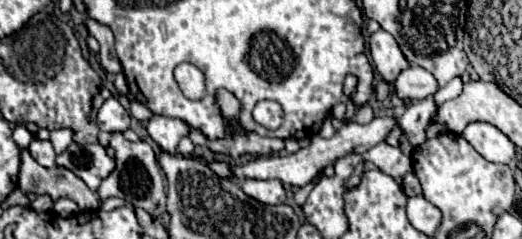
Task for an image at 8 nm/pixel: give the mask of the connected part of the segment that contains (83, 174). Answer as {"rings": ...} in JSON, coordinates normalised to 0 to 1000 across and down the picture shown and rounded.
{"rings":[[[138,598],[123,640],[107,657],[107,682],[146,724],[172,799],[184,799],[192,757],[218,715],[218,665],[203,640],[192,598],[180,607],[149,607]]]}

